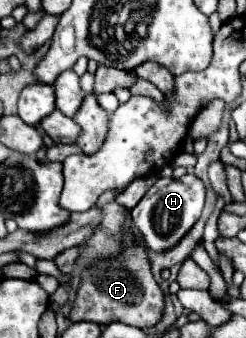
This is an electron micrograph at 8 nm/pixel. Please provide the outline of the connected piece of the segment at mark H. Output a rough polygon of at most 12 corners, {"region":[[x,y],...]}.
{"region":[[159,177],[131,209],[153,251],[173,247],[199,219],[205,185]]}

